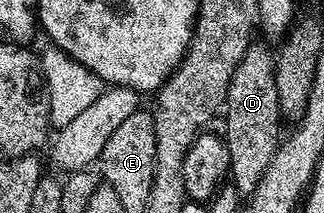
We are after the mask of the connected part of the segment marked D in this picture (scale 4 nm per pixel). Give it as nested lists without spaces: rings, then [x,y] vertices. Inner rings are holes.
[[[260,41],[250,44],[239,67],[232,75],[223,106],[223,118],[225,117],[223,136],[228,149],[231,185],[233,181],[234,187],[243,197],[248,197],[259,185],[275,151],[281,144],[279,121],[281,122],[283,116],[274,77],[275,60],[274,52],[269,51]]]

